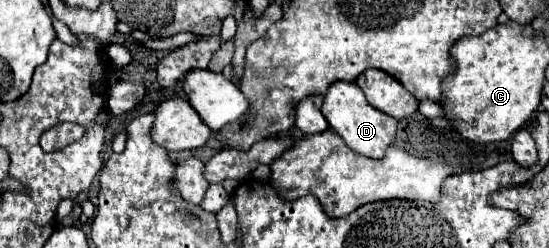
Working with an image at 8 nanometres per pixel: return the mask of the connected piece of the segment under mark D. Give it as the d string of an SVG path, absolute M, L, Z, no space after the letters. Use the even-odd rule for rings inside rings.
M335 82L329 86L325 94L325 102L321 108L325 120L329 126L345 140L345 144L367 156L367 158L383 158L385 150L395 142L395 132L397 132L397 120L391 118L389 114L383 114L375 110L363 96L361 88L355 82Z

